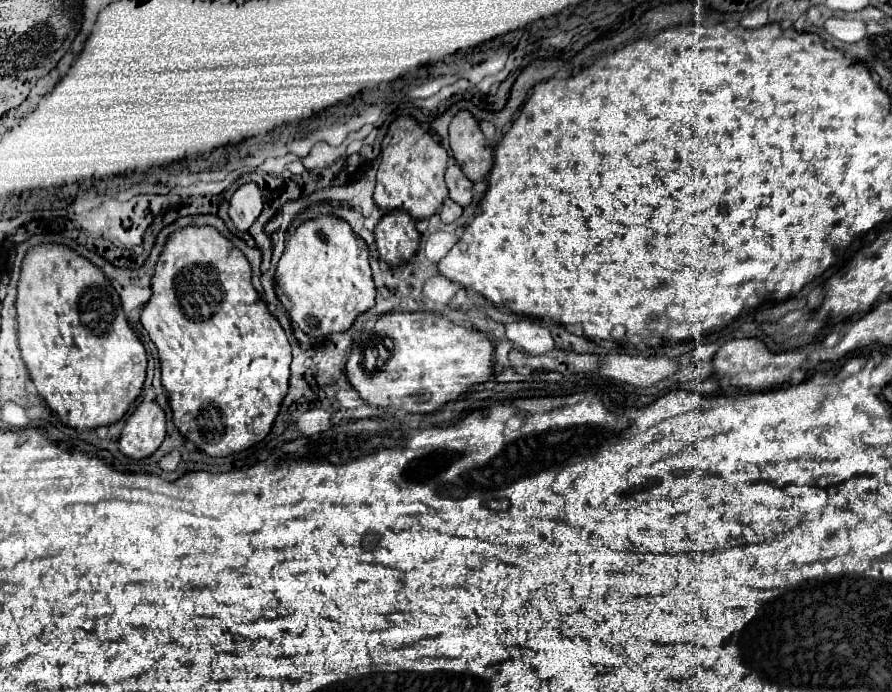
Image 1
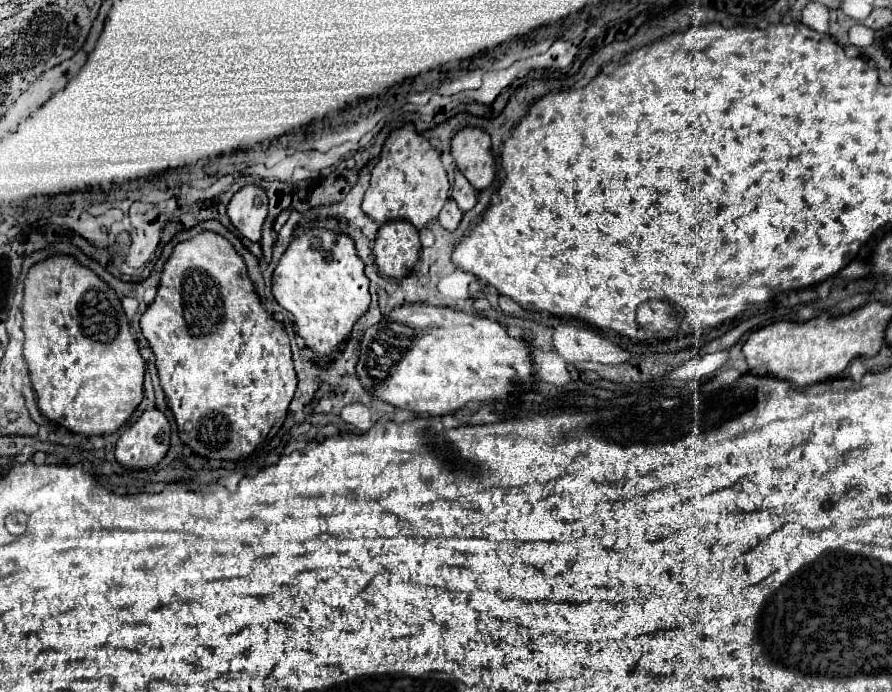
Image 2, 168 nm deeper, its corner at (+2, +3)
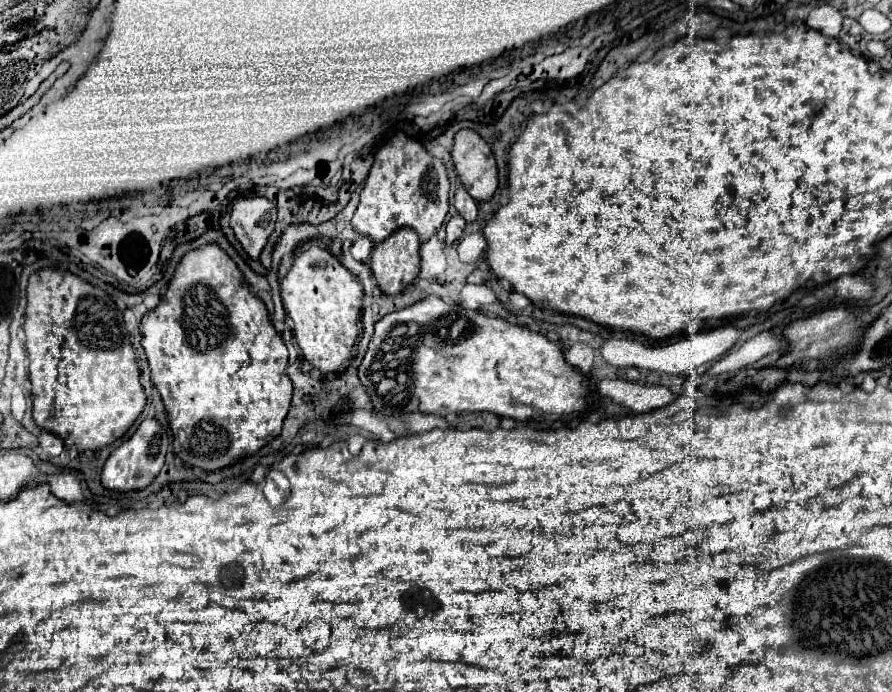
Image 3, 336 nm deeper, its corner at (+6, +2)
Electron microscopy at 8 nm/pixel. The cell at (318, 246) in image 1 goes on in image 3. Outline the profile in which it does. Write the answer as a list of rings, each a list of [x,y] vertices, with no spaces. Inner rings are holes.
[[[311,246],[305,252],[295,252],[293,266],[279,282],[279,288],[303,358],[323,374],[341,372],[347,368],[355,352],[355,340],[359,336],[363,298],[361,282],[327,250]]]

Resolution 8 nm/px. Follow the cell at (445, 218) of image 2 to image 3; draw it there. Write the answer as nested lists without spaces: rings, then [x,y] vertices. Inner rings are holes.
[[[459,214],[451,216],[451,218],[447,220],[447,224],[445,224],[445,232],[447,232],[447,236],[445,236],[445,244],[449,244],[449,246],[455,244],[455,242],[461,238],[463,228],[465,228],[465,220],[463,220]]]

